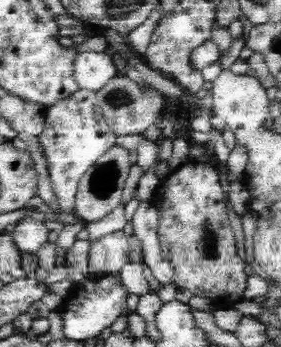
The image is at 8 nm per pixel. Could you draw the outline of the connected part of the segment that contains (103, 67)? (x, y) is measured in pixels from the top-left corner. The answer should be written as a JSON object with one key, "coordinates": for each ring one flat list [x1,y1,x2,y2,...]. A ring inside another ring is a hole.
{"coordinates":[[81,52,73,63,73,77,80,89,97,92,117,75,112,57,104,52]]}

